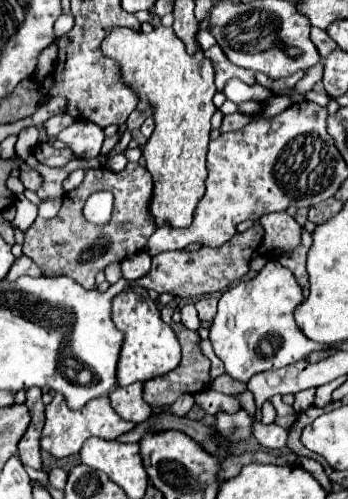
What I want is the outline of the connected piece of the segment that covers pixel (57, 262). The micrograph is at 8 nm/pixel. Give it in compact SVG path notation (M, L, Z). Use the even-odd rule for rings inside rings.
M128 163L120 173L104 167L88 169L82 185L66 193L62 209L54 219L44 221L38 217L24 231L22 251L42 269L42 275L64 275L80 283L84 289L94 289L94 275L100 269L146 247L150 235L156 229L154 217L150 215L152 191L154 185L150 173L138 163ZM94 191L110 191L114 195L112 221L104 227L84 223L82 217L82 205Z

